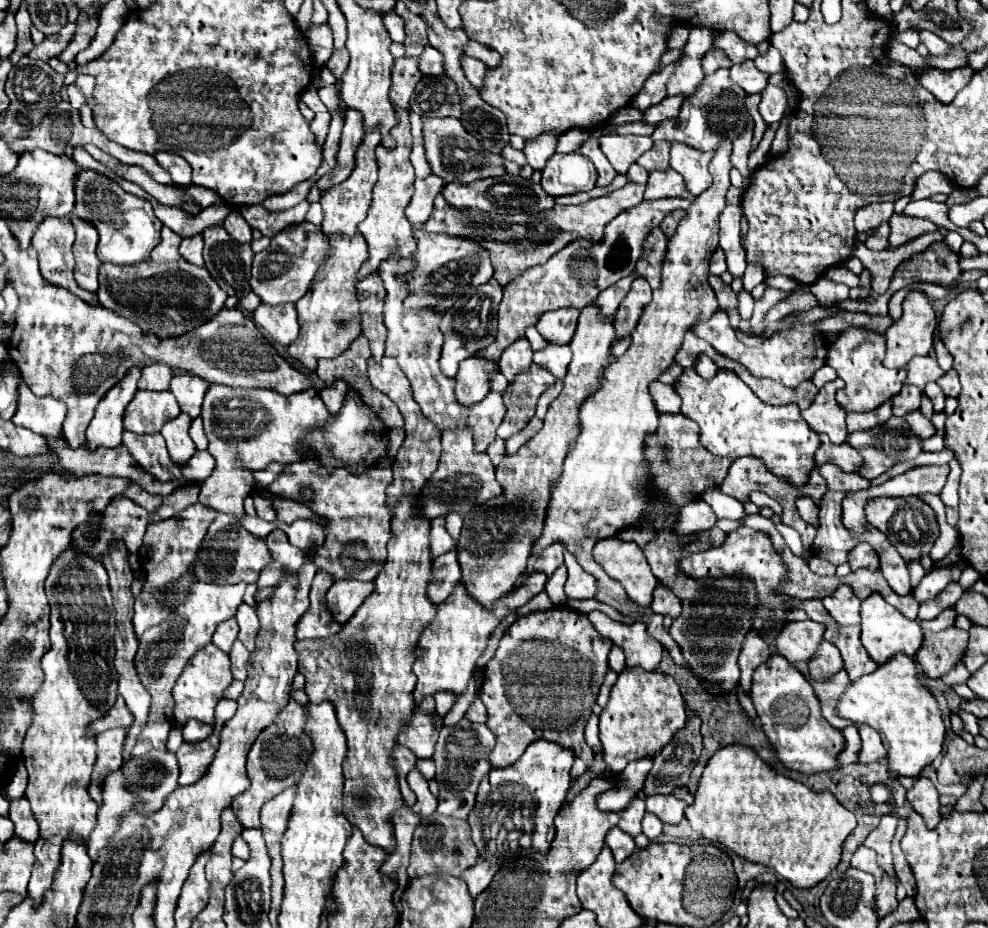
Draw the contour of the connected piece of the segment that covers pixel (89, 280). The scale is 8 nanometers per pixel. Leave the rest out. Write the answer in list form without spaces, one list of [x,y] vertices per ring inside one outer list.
[[[70,214],[70,222],[76,230],[76,242],[72,246],[72,252],[76,256],[76,282],[88,290],[96,292],[98,290],[98,268],[100,260],[96,256],[96,246],[98,246],[98,232],[90,222],[84,222],[82,218],[76,218]]]

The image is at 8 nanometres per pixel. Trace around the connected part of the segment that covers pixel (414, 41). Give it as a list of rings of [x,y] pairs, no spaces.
[[[398,2],[394,12],[398,16],[402,16],[404,20],[404,28],[406,28],[406,40],[404,40],[404,46],[406,46],[406,58],[414,58],[414,56],[420,56],[424,52],[424,46],[428,42],[428,34],[426,34],[426,22],[412,14],[404,2]]]

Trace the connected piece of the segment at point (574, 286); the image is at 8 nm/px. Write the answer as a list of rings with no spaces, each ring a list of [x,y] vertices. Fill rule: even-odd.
[[[658,198],[658,200],[642,200],[640,206],[628,208],[618,214],[612,222],[608,222],[602,242],[594,244],[588,240],[578,240],[562,248],[554,254],[546,264],[528,268],[524,274],[514,278],[504,288],[504,298],[498,310],[498,334],[496,340],[484,350],[484,356],[498,360],[500,354],[524,336],[528,326],[534,326],[540,320],[540,314],[558,308],[584,308],[596,300],[596,296],[616,284],[620,278],[634,272],[638,258],[642,256],[642,244],[648,232],[662,222],[666,214],[674,208],[688,208],[692,202],[686,198]]]

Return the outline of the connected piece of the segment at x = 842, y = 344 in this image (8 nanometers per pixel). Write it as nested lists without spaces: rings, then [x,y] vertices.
[[[846,328],[840,332],[838,340],[830,344],[826,364],[836,370],[836,374],[846,382],[842,390],[838,390],[838,402],[846,412],[870,412],[884,402],[890,402],[896,394],[900,394],[906,382],[906,370],[888,370],[882,366],[886,352],[886,340],[878,332],[870,332],[864,328]]]

